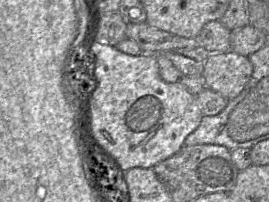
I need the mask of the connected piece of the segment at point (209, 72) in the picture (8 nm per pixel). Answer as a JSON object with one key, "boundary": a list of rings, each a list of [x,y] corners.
{"boundary":[[[229,50],[206,54],[202,77],[207,88],[231,100],[245,89],[252,73],[249,58]]]}

